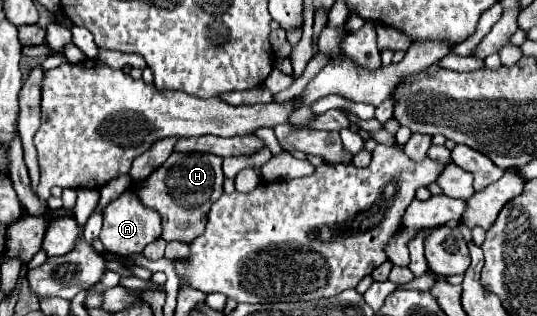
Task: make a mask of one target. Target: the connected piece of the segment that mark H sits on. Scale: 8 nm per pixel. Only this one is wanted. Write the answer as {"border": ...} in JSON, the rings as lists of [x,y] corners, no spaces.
{"border":[[[173,153],[161,167],[131,189],[145,207],[161,215],[161,239],[167,243],[191,243],[203,233],[207,213],[223,193],[221,161],[221,157],[209,153]]]}

